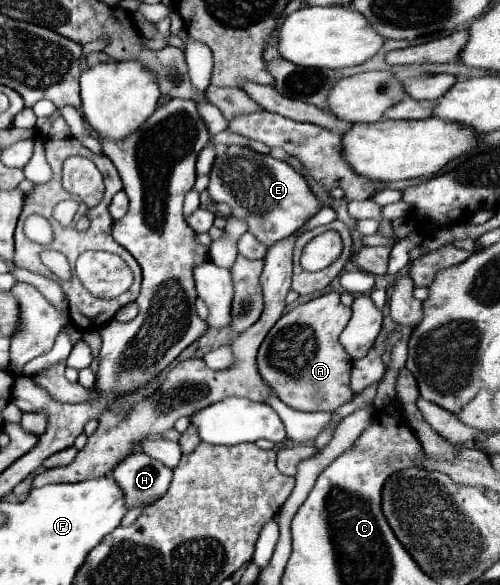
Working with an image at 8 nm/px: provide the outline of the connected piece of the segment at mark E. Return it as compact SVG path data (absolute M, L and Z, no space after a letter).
M231 145L219 151L209 177L209 197L215 203L227 203L233 209L233 215L245 219L249 231L267 247L301 229L319 211L321 205L307 187L305 177L289 163L257 153L249 147Z

